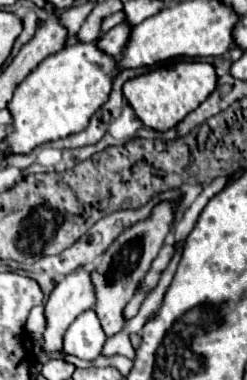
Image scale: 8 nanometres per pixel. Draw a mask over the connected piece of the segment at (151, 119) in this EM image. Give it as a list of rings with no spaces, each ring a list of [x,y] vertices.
[[[176,62],[172,66],[156,68],[148,74],[132,78],[124,84],[122,92],[140,122],[152,130],[166,132],[178,126],[186,114],[196,110],[216,88],[216,72],[206,62]]]

